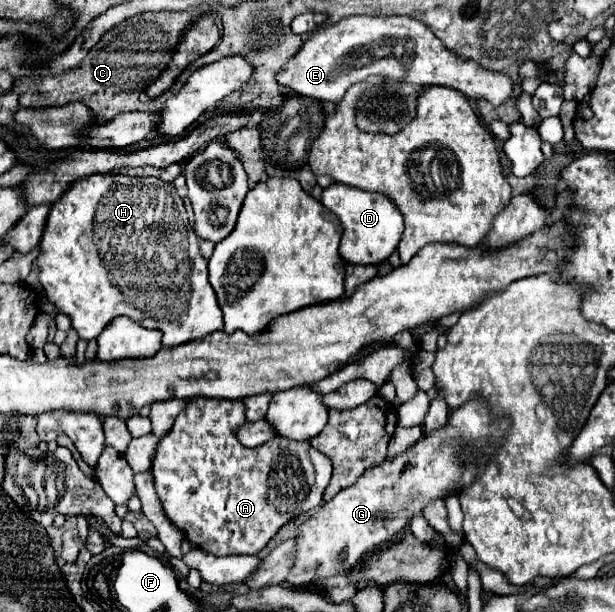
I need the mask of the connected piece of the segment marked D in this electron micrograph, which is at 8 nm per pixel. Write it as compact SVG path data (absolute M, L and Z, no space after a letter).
M335 182L323 190L321 202L325 208L329 208L341 220L343 234L341 234L339 254L347 264L373 264L373 266L377 266L377 264L385 262L393 254L393 250L397 248L399 238L403 234L403 216L391 204L391 200L385 198L383 194L365 192L365 190Z

